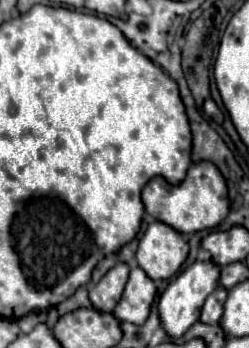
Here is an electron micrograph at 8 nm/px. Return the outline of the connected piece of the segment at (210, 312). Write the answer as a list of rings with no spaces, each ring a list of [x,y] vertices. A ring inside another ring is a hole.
[[[221,285],[207,297],[205,305],[203,305],[203,311],[201,311],[201,321],[203,323],[219,323],[221,315],[223,315],[223,305],[225,305],[225,299],[227,299],[227,289],[223,289]]]

